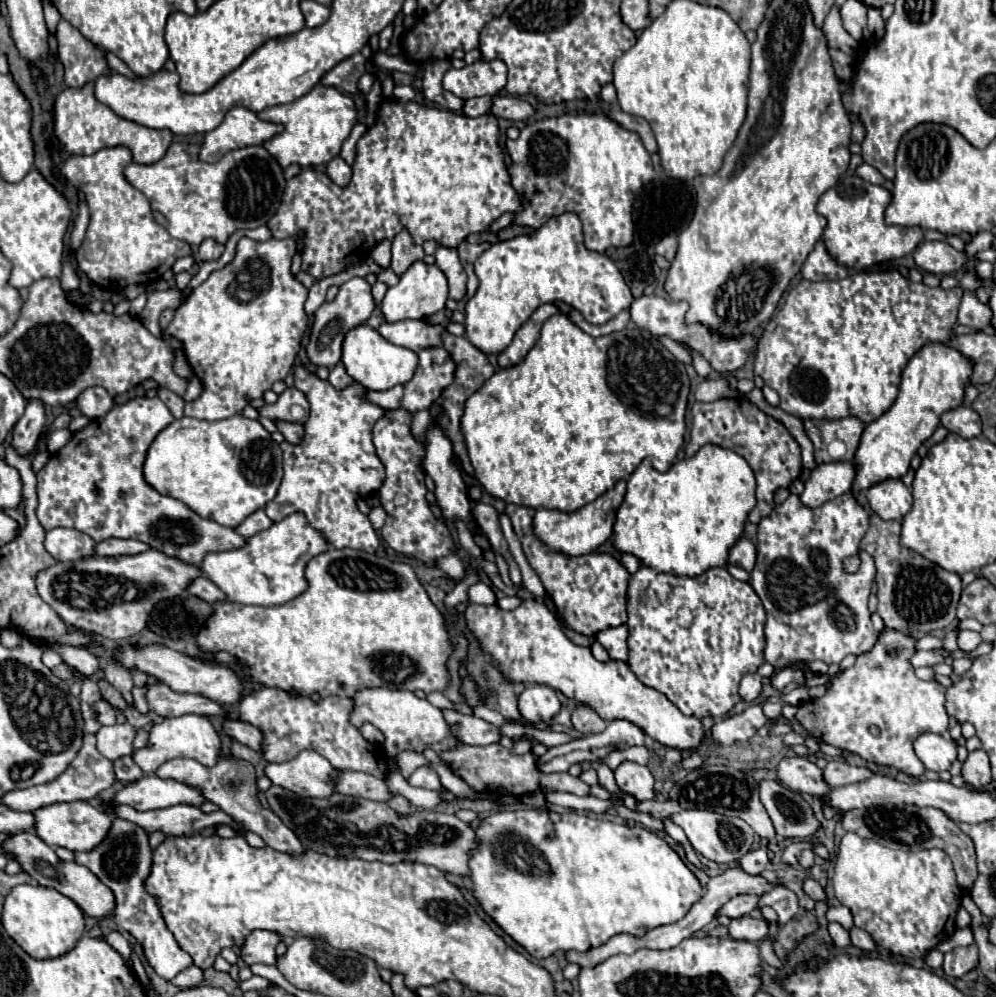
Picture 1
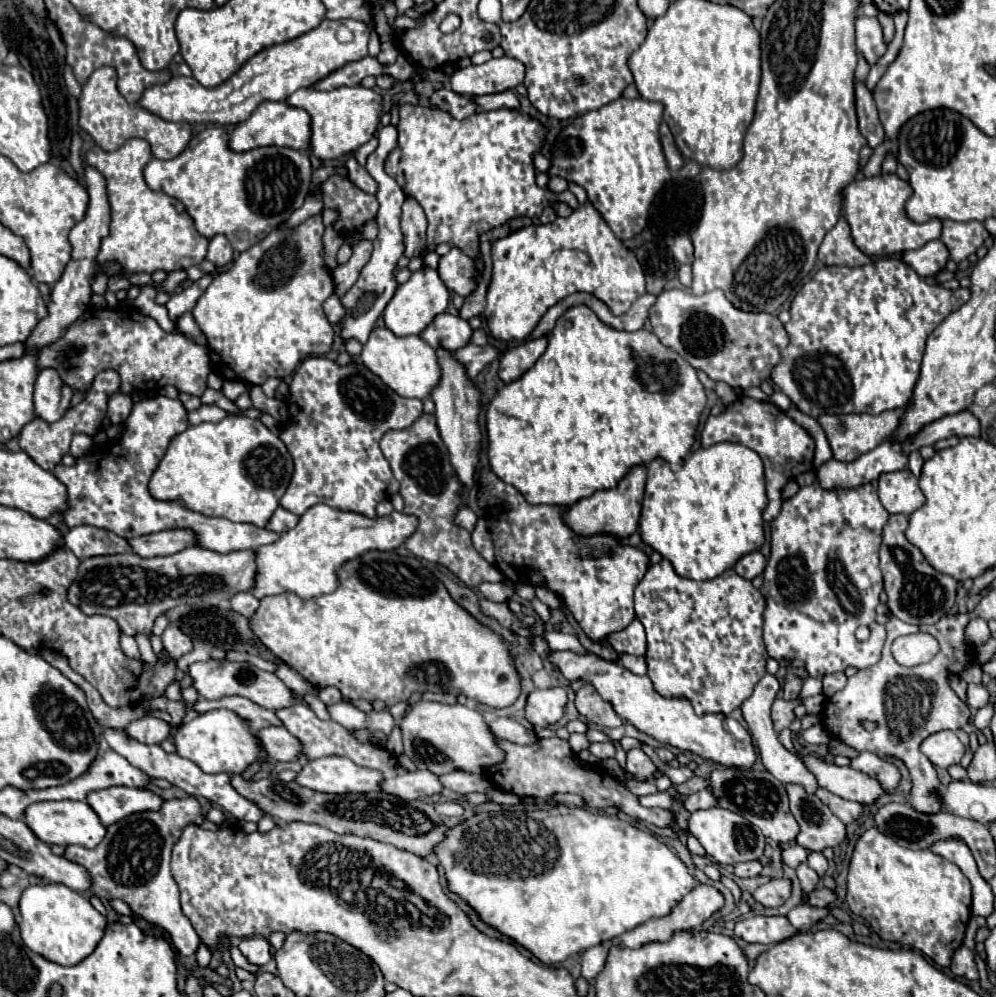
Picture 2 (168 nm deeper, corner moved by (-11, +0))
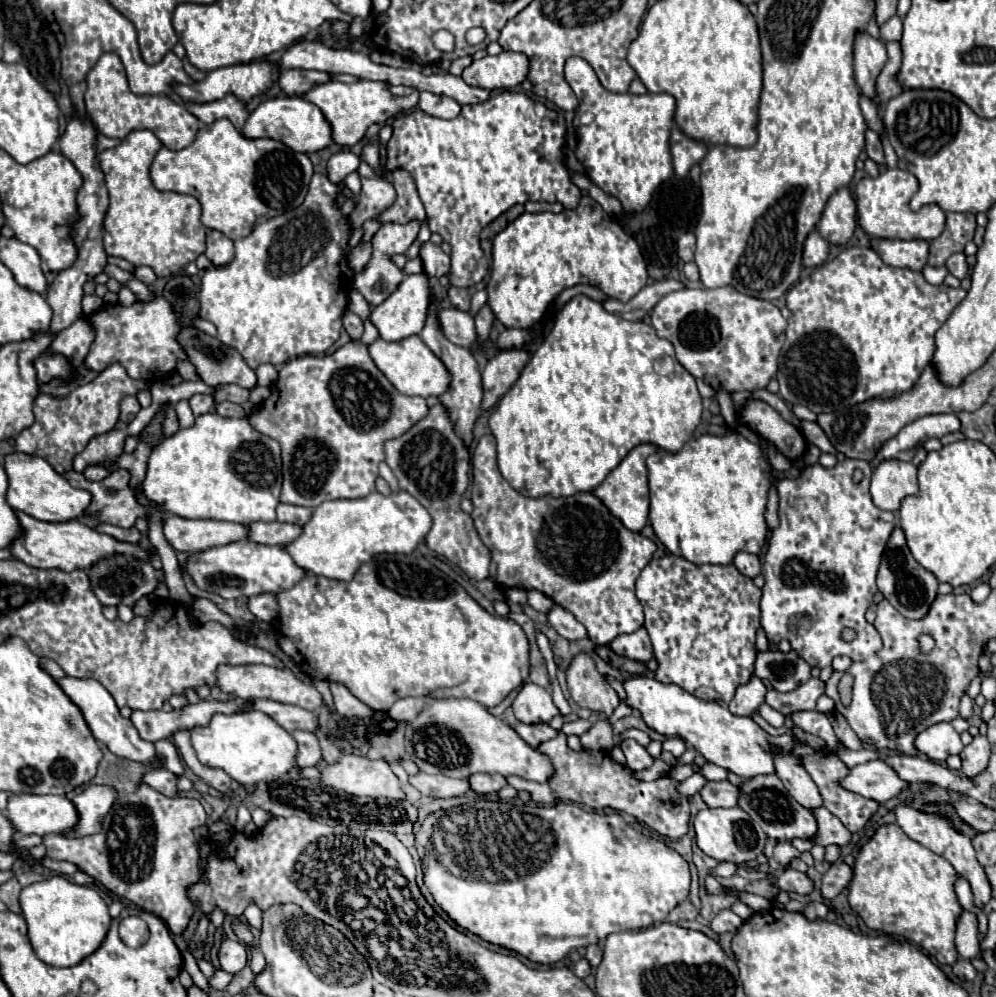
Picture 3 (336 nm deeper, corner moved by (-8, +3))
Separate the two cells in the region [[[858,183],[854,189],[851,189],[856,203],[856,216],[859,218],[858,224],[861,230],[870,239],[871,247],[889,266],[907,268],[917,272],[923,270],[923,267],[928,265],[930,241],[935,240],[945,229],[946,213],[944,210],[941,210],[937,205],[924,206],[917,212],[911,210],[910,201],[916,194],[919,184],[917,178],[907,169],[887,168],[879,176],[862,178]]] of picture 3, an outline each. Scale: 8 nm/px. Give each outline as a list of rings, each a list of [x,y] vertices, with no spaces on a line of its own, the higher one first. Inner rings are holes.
[[[899,167],[887,168],[885,172],[876,177],[862,178],[854,189],[851,189],[852,196],[856,203],[856,216],[861,230],[869,239],[887,240],[935,240],[945,229],[946,213],[937,205],[928,205],[915,212],[910,208],[910,201],[919,188],[918,180],[908,172],[907,169]]]
[[[870,239],[871,247],[885,264],[917,272],[928,265],[929,243],[927,240]]]

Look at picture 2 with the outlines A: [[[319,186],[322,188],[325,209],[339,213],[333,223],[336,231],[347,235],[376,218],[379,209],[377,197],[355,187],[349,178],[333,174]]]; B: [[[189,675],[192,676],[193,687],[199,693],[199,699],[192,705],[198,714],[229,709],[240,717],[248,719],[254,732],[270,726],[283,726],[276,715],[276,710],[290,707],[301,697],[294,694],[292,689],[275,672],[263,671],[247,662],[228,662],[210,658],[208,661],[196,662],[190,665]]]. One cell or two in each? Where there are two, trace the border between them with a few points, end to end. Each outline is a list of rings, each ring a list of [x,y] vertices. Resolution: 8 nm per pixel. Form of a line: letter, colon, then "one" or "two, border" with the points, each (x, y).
A: one
B: two, border (200, 697), (216, 699), (224, 696), (239, 695), (275, 711)

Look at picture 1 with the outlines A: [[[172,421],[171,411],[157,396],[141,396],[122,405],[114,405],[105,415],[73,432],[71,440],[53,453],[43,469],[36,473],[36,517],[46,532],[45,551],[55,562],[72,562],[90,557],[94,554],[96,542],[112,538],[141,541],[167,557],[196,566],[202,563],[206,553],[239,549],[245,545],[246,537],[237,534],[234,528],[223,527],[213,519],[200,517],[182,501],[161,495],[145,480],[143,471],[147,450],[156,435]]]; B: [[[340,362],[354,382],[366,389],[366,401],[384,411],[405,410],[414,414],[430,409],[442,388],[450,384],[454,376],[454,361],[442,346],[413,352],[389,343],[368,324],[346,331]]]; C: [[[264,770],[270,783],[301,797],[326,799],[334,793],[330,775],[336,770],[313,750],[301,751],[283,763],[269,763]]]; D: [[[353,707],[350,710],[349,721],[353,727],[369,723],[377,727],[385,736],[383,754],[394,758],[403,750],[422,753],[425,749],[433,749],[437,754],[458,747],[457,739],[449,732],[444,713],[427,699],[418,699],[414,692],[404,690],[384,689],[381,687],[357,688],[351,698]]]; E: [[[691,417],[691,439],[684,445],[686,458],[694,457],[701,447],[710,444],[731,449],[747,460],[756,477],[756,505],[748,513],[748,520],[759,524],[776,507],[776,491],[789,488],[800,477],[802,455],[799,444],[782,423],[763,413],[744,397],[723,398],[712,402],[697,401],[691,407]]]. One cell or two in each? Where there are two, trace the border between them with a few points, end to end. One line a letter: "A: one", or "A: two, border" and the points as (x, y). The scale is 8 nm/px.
A: two, border (46, 532), (56, 526), (65, 526), (76, 528), (88, 534), (96, 541)
B: two, border (416, 352), (417, 366), (409, 380), (384, 390), (366, 390)
C: one
D: one
E: one

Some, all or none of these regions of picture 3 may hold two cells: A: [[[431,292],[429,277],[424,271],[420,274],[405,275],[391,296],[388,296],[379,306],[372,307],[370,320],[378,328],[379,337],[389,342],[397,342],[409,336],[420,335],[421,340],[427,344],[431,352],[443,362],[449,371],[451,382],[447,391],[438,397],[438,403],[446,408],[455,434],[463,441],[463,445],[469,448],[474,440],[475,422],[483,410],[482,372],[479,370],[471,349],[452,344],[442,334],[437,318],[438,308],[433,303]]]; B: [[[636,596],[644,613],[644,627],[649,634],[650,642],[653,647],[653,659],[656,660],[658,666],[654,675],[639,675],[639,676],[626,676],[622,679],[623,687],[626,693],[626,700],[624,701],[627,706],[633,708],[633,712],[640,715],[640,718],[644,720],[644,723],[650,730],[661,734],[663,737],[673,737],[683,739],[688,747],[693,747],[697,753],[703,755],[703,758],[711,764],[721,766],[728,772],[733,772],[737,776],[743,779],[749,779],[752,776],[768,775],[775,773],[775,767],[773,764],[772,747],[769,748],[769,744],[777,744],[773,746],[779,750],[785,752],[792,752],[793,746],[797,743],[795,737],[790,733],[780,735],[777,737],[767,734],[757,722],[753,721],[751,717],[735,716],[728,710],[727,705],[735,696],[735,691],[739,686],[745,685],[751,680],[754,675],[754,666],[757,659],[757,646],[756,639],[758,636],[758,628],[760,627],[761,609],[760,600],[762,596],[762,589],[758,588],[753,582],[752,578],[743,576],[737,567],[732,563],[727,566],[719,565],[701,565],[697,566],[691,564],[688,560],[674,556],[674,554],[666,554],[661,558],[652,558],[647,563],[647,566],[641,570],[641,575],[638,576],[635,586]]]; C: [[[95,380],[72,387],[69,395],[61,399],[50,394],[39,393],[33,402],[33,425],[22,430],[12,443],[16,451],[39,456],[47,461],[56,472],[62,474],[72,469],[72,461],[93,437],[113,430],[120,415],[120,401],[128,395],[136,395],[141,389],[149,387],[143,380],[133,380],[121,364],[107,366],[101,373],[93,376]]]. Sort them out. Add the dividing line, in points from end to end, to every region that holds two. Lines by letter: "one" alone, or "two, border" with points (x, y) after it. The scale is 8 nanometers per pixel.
A: two, border (432, 302), (429, 305), (428, 314), (420, 334)
B: two, border (654, 675), (656, 679), (664, 683), (676, 683), (700, 699), (722, 702), (726, 706)
C: one

